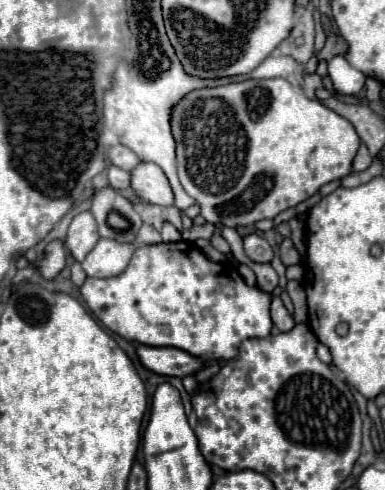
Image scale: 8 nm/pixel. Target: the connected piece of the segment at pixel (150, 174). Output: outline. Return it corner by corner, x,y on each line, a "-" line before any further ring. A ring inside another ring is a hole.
140,163
132,171
132,189
146,203
154,203
162,207
174,205
172,187
168,185
164,171
156,163

